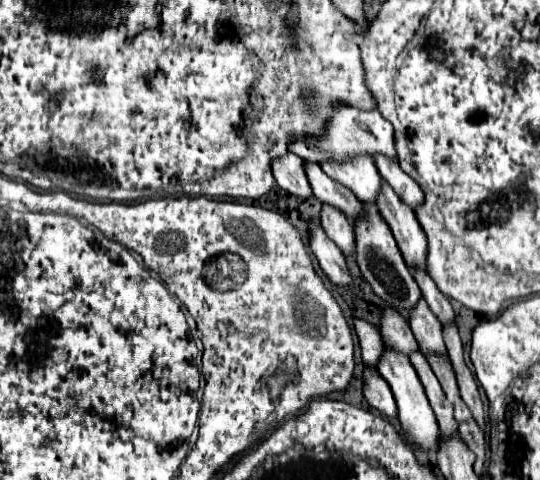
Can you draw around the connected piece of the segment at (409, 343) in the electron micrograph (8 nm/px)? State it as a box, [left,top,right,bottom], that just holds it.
[379,308,419,354]

